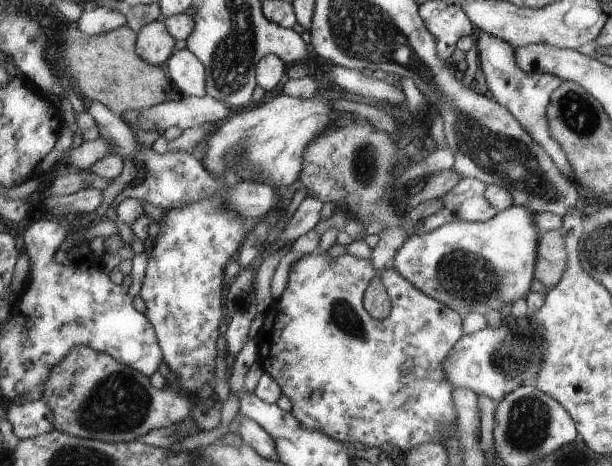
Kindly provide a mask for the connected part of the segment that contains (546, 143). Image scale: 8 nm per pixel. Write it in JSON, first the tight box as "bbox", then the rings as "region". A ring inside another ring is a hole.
{"bbox":[473,29,579,186],"region":[[[477,29],[473,34],[474,44],[477,46],[478,62],[480,62],[480,72],[484,74],[486,90],[490,98],[496,100],[508,112],[515,116],[523,128],[536,140],[536,142],[547,152],[556,168],[563,173],[564,177],[573,182],[576,186],[579,181],[575,181],[573,170],[568,166],[568,161],[559,147],[559,144],[548,134],[547,120],[545,112],[549,94],[561,83],[557,76],[548,73],[525,73],[515,61],[514,47],[505,40],[496,38],[493,34],[488,34]]]}

